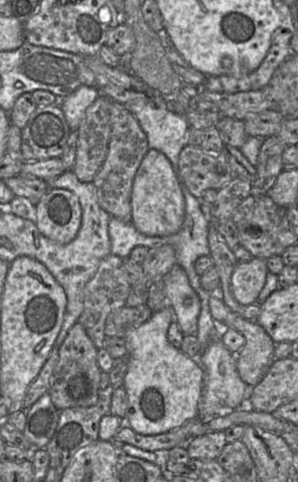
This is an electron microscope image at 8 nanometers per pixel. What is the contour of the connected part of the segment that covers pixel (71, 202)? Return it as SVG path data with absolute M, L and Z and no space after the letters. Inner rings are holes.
M54 188L35 206L36 226L41 234L60 244L71 242L82 220L78 197L70 190Z

